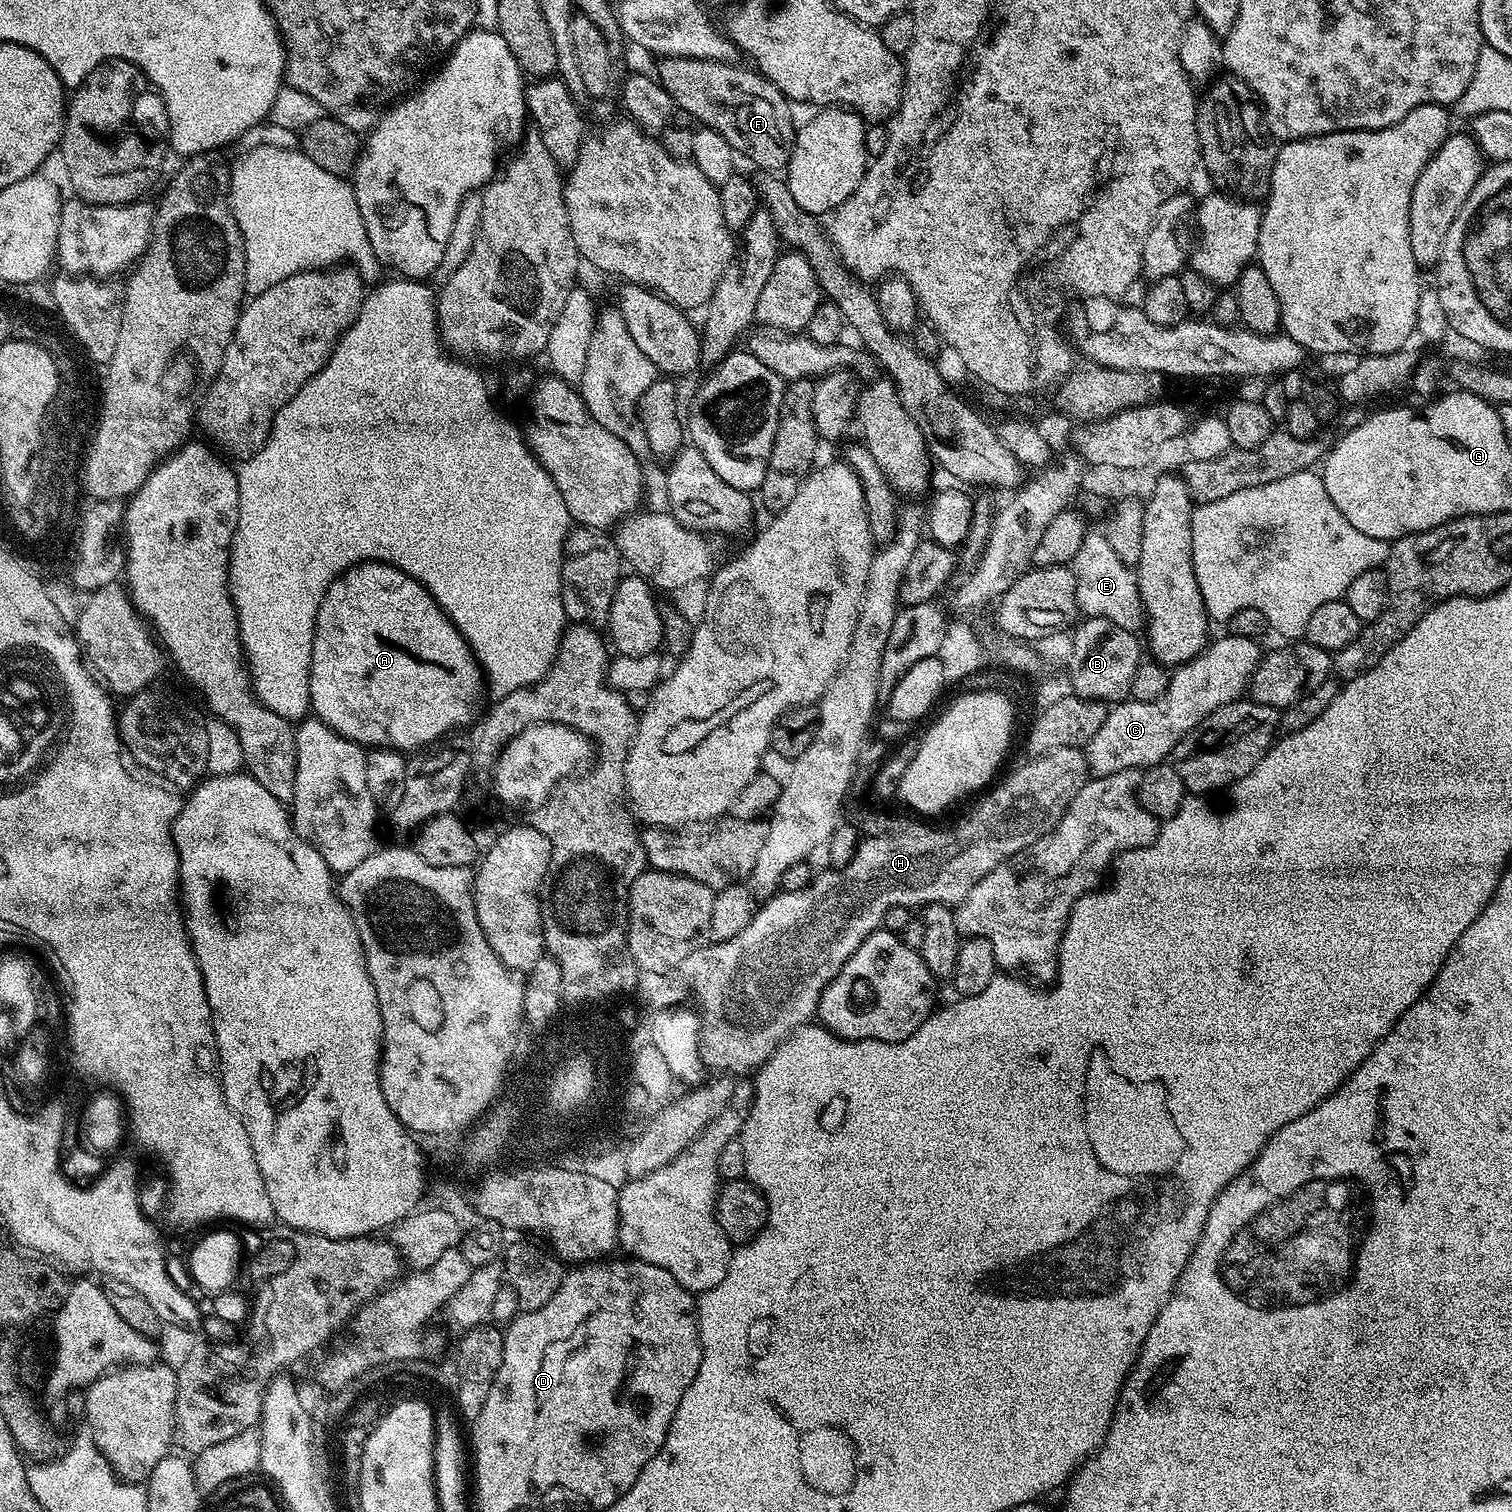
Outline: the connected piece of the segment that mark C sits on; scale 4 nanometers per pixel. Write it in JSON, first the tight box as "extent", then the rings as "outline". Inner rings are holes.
{"extent":[1086,634,1262,777],"outline":[[[1224,634],[1221,640],[1215,640],[1213,639],[1193,660],[1187,660],[1171,673],[1169,686],[1166,687],[1166,692],[1160,698],[1153,701],[1136,701],[1128,698],[1117,703],[1109,711],[1106,722],[1102,722],[1098,734],[1094,734],[1094,738],[1090,738],[1086,746],[1088,770],[1093,777],[1118,774],[1118,770],[1130,770],[1131,768],[1143,770],[1155,764],[1165,763],[1171,757],[1174,746],[1178,746],[1180,739],[1190,730],[1194,730],[1198,722],[1214,714],[1214,710],[1241,699],[1248,692],[1248,684],[1252,680],[1252,675],[1262,655],[1259,643],[1250,638],[1231,634]]]}

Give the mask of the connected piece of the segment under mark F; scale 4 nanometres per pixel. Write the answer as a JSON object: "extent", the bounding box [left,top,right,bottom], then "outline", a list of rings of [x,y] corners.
{"extent":[654,56,798,174],"outline":[[[666,56],[655,63],[654,75],[677,109],[685,108],[694,119],[701,120],[703,127],[714,128],[736,153],[765,173],[776,174],[787,169],[798,124],[792,121],[793,105],[788,97],[765,76],[751,67],[740,68],[739,63],[723,64],[698,58]]]}

